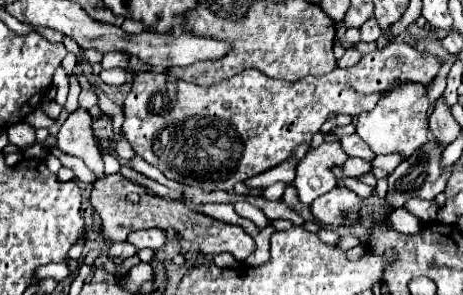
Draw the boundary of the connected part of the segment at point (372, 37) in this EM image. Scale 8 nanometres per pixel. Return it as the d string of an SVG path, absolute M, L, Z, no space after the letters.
M367 20L361 26L361 42L375 42L379 36L381 36L381 28L377 20Z

